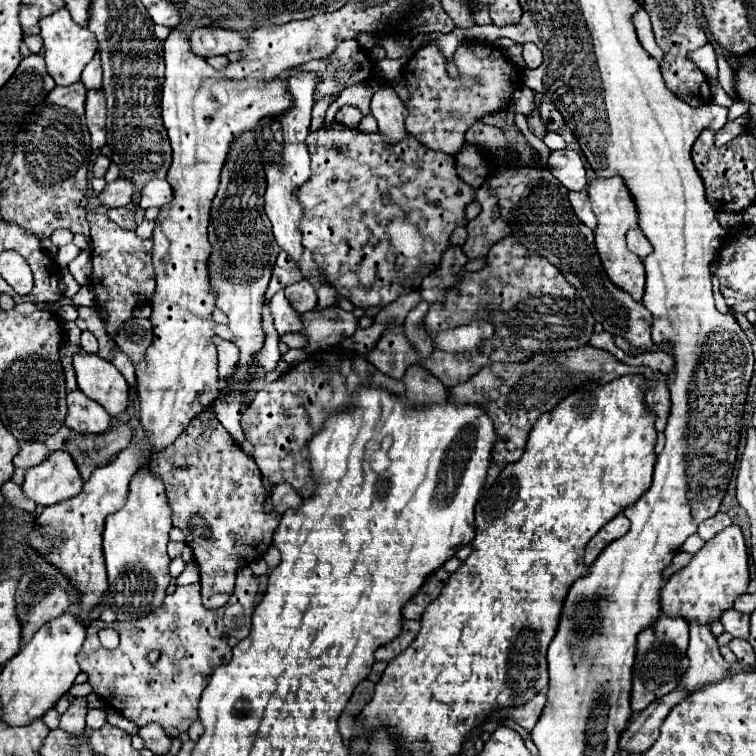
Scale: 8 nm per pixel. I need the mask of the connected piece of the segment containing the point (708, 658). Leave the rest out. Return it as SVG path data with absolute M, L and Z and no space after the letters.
M691 621L689 627L691 627L691 641L687 655L691 659L691 665L681 679L681 685L685 689L695 691L707 683L721 681L725 677L725 671L729 669L729 663L725 663L725 659L721 657L715 635L707 625Z

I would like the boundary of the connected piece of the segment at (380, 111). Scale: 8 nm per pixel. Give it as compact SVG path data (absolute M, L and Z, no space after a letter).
M383 85L375 91L375 95L371 99L371 113L379 123L379 133L383 133L387 137L387 141L397 143L397 141L401 141L403 135L407 135L405 125L403 125L403 121L407 117L407 107L399 99L399 95L395 93L393 87Z

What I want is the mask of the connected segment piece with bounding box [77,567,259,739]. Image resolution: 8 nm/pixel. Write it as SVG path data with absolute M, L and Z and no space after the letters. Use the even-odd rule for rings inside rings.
M243 567L237 573L237 585L229 603L215 611L203 607L199 583L193 583L177 587L177 591L167 595L163 605L147 617L115 621L109 625L101 619L93 621L87 627L87 639L77 653L77 661L87 675L93 693L135 725L143 727L153 721L165 729L167 737L179 737L193 721L197 721L199 697L207 687L213 669L227 663L235 643L249 635L257 587L259 583L253 571ZM103 627L113 627L119 633L121 643L117 649L107 651L101 647L97 631ZM151 649L161 653L155 665L145 661L145 655Z

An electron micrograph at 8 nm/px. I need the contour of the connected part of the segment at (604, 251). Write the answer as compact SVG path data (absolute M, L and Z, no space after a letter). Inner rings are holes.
M613 175L613 177L607 177L607 179L605 177L595 177L587 187L587 195L591 199L593 213L597 217L595 247L597 247L597 253L601 257L603 269L607 271L611 281L615 281L615 285L619 285L623 291L631 293L631 297L635 301L641 301L643 291L645 291L645 267L643 267L643 261L639 257L635 257L635 253L631 253L625 245L625 233L629 229L639 227L637 205L635 205L635 199L631 197L631 191L627 189L623 177Z

